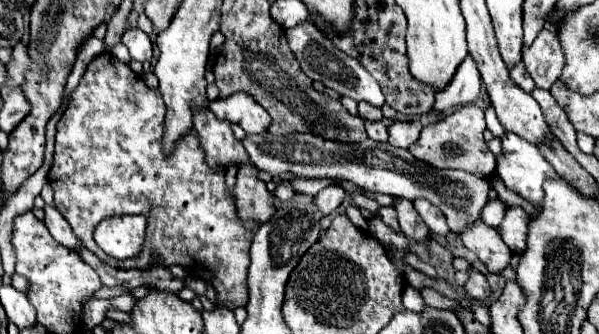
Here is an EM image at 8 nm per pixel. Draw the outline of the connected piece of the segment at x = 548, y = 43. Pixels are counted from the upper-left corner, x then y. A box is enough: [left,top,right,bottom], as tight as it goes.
[523,28,565,90]

